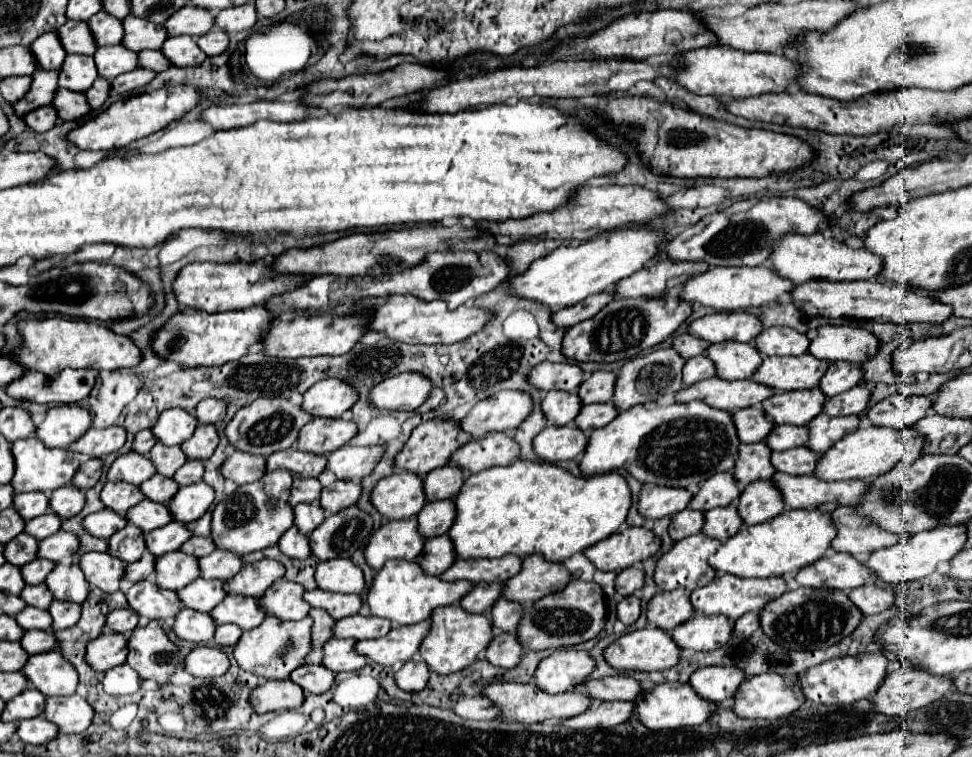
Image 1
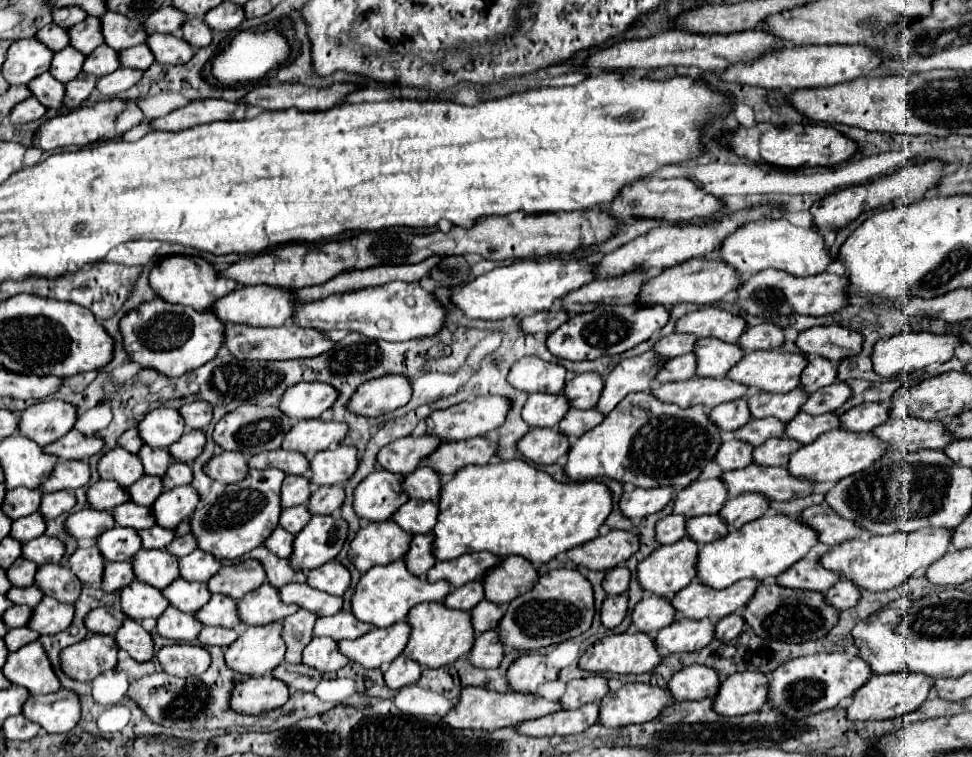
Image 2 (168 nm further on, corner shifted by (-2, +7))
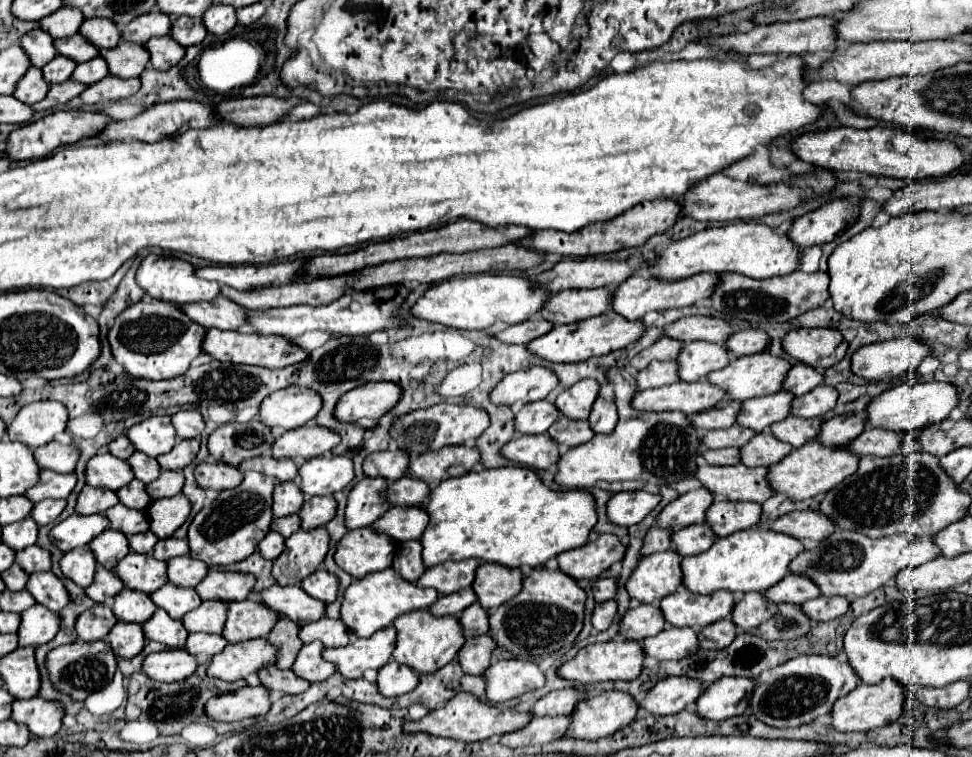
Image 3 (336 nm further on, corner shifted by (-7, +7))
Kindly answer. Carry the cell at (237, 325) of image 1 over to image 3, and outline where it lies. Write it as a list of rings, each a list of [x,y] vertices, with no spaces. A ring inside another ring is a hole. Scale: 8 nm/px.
[[[145,298],[125,308],[115,318],[113,328],[109,328],[107,332],[107,342],[111,346],[113,358],[133,378],[169,380],[185,374],[191,360],[201,354],[201,342],[205,338],[205,332],[207,330],[203,326],[197,326],[197,322],[181,314],[175,304]]]

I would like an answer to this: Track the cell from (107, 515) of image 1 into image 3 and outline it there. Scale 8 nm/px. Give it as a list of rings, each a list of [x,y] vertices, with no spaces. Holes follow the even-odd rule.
[[[71,514],[67,520],[55,524],[49,532],[49,538],[57,544],[61,552],[69,552],[77,546],[87,546],[95,536],[109,528],[109,520],[103,514],[79,516]]]

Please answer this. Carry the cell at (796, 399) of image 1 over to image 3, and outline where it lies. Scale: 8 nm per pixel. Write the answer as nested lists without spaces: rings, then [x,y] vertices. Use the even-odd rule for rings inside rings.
[[[785,390],[761,398],[745,400],[741,402],[741,410],[737,414],[735,424],[743,428],[751,428],[755,432],[763,432],[773,422],[779,422],[781,418],[789,416],[789,400],[793,400],[793,394]]]

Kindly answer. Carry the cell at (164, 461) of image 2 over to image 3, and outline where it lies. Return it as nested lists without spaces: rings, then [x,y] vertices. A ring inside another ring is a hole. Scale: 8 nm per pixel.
[[[135,452],[127,462],[129,462],[131,470],[133,470],[133,476],[135,476],[137,480],[141,480],[143,484],[153,482],[153,480],[161,474],[161,468],[157,466],[157,460],[153,460],[153,458],[145,456],[145,454]]]

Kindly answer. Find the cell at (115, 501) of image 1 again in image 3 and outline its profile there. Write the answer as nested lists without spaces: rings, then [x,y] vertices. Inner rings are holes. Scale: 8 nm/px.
[[[85,486],[77,494],[75,514],[81,514],[81,516],[99,514],[99,512],[105,512],[107,508],[115,506],[117,502],[119,502],[119,498],[117,498],[115,492],[111,492],[111,490],[93,490],[91,486]]]

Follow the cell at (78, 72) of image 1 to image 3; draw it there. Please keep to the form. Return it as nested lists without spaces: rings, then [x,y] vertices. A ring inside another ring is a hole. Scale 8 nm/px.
[[[55,56],[51,62],[47,62],[41,70],[43,70],[43,78],[47,84],[59,84],[69,80],[69,74],[75,70],[75,62],[69,62],[69,58],[61,58]]]

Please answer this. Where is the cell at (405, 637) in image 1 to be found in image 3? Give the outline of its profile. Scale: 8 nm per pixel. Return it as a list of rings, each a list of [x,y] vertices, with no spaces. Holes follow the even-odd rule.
[[[393,626],[381,628],[369,638],[353,638],[347,646],[323,650],[323,660],[337,666],[343,678],[361,678],[365,670],[379,670],[391,660],[395,646]]]

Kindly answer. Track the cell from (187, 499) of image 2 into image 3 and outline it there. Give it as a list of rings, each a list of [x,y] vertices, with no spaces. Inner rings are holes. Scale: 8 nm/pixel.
[[[177,494],[173,498],[159,498],[153,500],[147,508],[149,518],[149,530],[157,534],[159,540],[169,538],[189,516],[191,504],[183,494]]]

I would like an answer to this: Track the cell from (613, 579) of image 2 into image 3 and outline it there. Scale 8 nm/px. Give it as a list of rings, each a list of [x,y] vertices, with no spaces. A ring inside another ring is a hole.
[[[597,578],[593,582],[593,598],[595,602],[613,600],[617,592],[617,580],[615,578]]]

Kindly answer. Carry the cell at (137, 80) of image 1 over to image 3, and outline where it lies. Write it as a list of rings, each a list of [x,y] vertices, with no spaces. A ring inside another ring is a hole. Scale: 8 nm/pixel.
[[[105,76],[97,84],[87,86],[81,92],[79,98],[81,98],[83,104],[97,104],[97,102],[107,102],[107,100],[123,100],[123,98],[133,96],[139,90],[139,86],[141,86],[139,78],[131,78],[131,80],[121,82],[119,78]]]

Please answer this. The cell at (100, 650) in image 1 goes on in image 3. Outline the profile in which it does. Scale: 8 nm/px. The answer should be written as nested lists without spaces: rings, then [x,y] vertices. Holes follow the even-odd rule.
[[[97,640],[97,642],[87,642],[87,644],[73,642],[73,644],[57,646],[47,654],[45,666],[47,666],[49,680],[51,680],[53,688],[71,696],[73,700],[81,702],[89,694],[101,690],[103,686],[107,686],[111,682],[115,668],[117,668],[117,662],[115,662],[115,654],[109,648],[109,644],[105,640]]]

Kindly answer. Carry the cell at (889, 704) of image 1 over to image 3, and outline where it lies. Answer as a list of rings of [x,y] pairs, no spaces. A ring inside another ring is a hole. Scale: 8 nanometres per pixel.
[[[885,678],[873,686],[857,684],[857,688],[853,692],[849,692],[847,696],[839,698],[833,704],[831,726],[839,732],[855,732],[855,730],[867,732],[867,730],[885,726],[889,722],[895,722],[905,712],[905,706],[907,706],[907,702],[905,702],[903,686],[897,686],[897,682],[893,682],[893,678]]]

